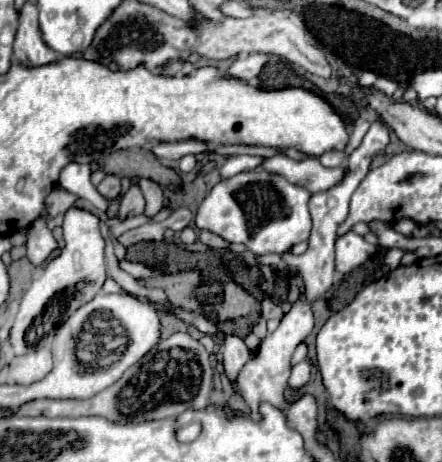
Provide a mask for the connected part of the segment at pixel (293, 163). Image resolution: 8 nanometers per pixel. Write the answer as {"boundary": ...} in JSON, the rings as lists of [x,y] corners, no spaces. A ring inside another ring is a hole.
{"boundary":[[[284,155],[270,157],[256,169],[280,173],[290,183],[300,183],[300,185],[308,187],[312,193],[322,193],[322,191],[332,189],[334,185],[338,185],[344,179],[344,175],[348,171],[344,165],[334,167],[334,169],[326,169],[320,165],[318,157],[292,159],[292,157],[284,157]]]}

